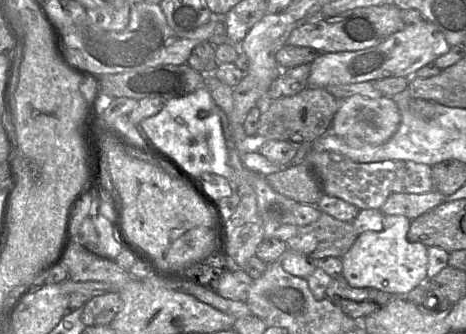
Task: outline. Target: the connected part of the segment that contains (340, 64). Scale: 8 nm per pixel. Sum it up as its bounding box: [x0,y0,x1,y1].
[308,16,450,87]

